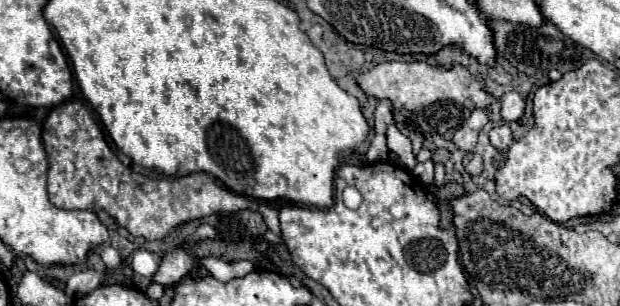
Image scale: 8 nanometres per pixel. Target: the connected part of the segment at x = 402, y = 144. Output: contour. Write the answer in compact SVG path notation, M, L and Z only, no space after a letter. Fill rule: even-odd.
M390 124L388 126L388 150L392 150L392 152L396 152L398 156L400 156L400 162L402 162L402 166L408 170L408 172L412 172L414 170L414 166L416 166L416 158L414 158L414 154L412 154L412 148L410 148L410 140L408 140L408 136L404 136L398 128L396 128L396 124Z

